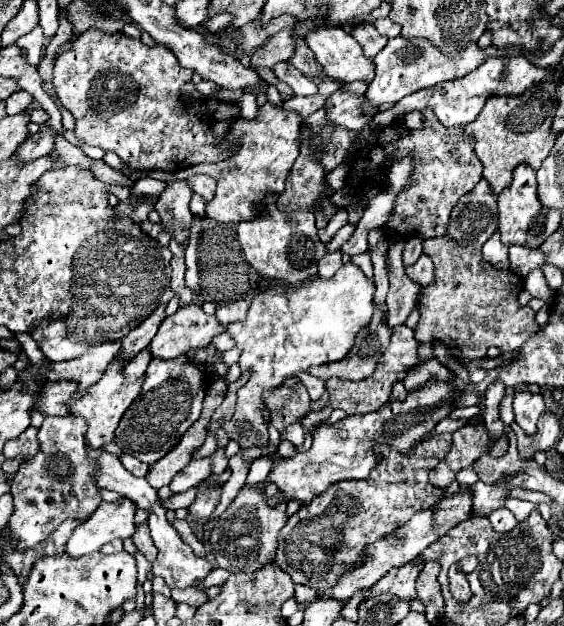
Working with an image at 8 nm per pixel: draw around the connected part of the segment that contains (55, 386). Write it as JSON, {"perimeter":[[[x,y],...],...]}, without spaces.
{"perimeter":[[[66,379],[58,383],[46,383],[44,391],[40,393],[40,399],[36,403],[36,409],[46,415],[68,415],[68,401],[76,391],[76,383]]]}

